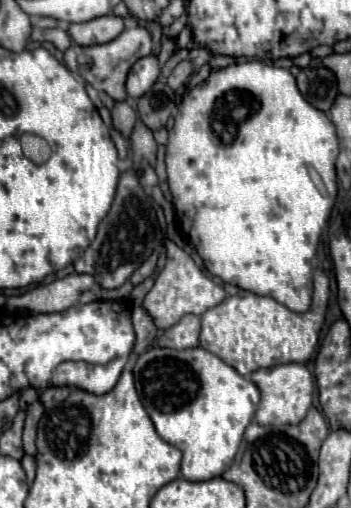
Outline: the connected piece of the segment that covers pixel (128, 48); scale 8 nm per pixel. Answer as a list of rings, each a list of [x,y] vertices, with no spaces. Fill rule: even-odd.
[[[130,27],[124,29],[116,39],[104,43],[104,45],[92,45],[92,47],[80,47],[80,45],[70,45],[68,51],[64,51],[64,63],[70,71],[78,71],[78,75],[82,79],[86,79],[86,83],[104,83],[104,91],[116,99],[116,101],[124,101],[126,95],[126,75],[130,71],[130,67],[152,53],[152,35],[146,27]]]

